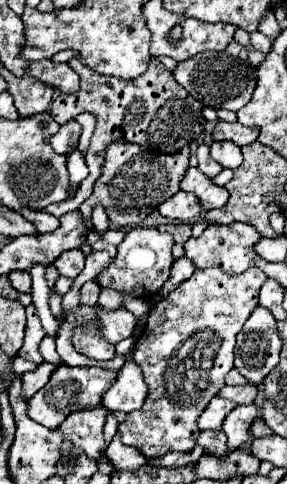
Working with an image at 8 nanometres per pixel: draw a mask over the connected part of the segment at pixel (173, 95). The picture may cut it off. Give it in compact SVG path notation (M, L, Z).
M151 59L149 69L141 77L131 81L99 75L89 67L85 67L81 61L69 61L69 65L79 73L81 87L77 93L57 95L51 103L51 115L55 121L65 123L67 119L75 119L79 113L91 113L95 115L97 125L85 157L89 167L89 177L83 183L79 183L79 191L75 191L73 198L51 204L42 210L56 217L78 210L81 204L92 195L95 181L101 175L103 151L107 143L123 139L143 147L159 149L163 153L175 153L181 147L193 143L203 133L203 127L205 127L205 119L201 115L203 105L197 99L193 99L183 87L179 87L175 77L159 59Z

